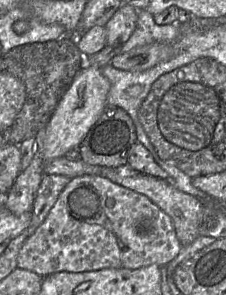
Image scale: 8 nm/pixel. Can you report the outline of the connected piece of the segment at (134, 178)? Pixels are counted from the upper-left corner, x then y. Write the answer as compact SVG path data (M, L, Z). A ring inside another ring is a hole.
M128 164L119 167L103 168L102 174L95 176L105 177L114 183L148 197L171 217L176 235L182 246L192 243L199 236L199 227L203 217L204 204L198 198L177 189L172 184L171 180L160 179L138 172Z

